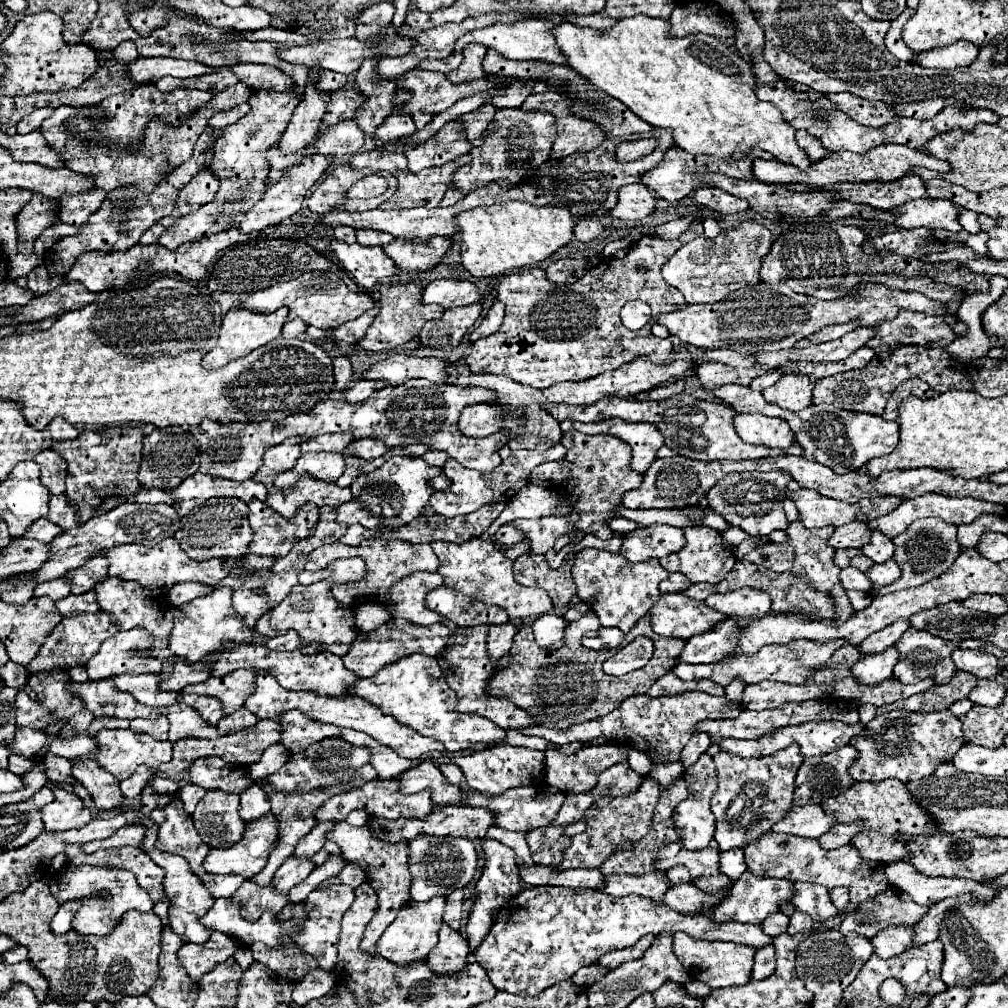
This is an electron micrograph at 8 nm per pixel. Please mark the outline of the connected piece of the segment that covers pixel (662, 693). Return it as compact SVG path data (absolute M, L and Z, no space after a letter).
M673 671L665 673L665 677L657 679L655 685L647 691L649 697L675 697L687 691L705 691L709 695L723 695L725 689L721 685L713 685L713 681L683 681Z

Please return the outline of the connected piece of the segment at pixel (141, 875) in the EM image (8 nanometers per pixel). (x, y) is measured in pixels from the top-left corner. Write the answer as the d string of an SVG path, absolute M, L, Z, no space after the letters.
M65 845L65 857L67 857L67 865L93 865L105 869L131 871L135 873L137 883L149 893L153 903L159 903L165 897L163 891L165 869L153 863L151 857L137 847L119 847L119 849L85 853L81 845Z

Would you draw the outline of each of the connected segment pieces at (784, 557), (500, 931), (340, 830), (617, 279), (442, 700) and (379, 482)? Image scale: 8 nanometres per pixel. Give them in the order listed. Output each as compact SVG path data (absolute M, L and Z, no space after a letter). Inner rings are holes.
M801 519L789 523L787 527L787 535L789 535L789 541L781 543L781 545L765 545L765 547L757 547L753 551L749 551L741 561L751 561L751 563L757 563L757 565L763 565L771 571L777 571L777 573L791 573L795 577L803 577L807 581L809 587L821 591L821 593L827 593L829 597L833 597L833 605L835 605L835 619L833 619L833 625L843 625L849 617L853 617L855 609L851 607L847 595L845 595L845 589L841 587L841 581L839 581L839 569L833 565L833 549L827 545L829 537L833 535L835 527L833 525L827 525L822 528L807 529Z
M531 887L521 891L517 897L509 901L509 907L501 909L495 917L495 923L491 925L489 933L481 941L481 945L473 951L473 959L487 971L491 983L501 991L521 993L521 995L537 995L543 989L569 979L577 969L583 965L591 965L605 953L613 949L625 949L635 945L643 935L653 933L677 933L685 931L687 935L695 939L707 939L707 941L733 941L743 943L751 947L763 947L769 945L771 939L763 933L761 927L749 925L749 923L717 923L707 915L681 915L667 905L655 903L653 899L641 897L641 895L627 895L627 897L613 897L607 893L601 893L597 889L569 889L569 887Z
M339 821L335 823L335 827L329 831L329 839L335 841L343 853L343 857L349 863L359 865L361 869L365 869L367 875L367 883L375 889L377 897L379 897L379 909L373 917L373 921L367 925L365 929L365 937L361 941L361 947L369 953L377 953L375 951L375 943L379 941L381 933L387 929L387 925L397 917L399 909L411 899L409 897L409 869L407 869L407 859L409 859L409 841L399 841L399 843L387 843L381 841L373 835L373 831L365 825L365 827L353 827L347 821Z
M695 221L673 241L645 235L631 245L623 259L603 259L603 265L593 267L573 285L549 283L545 271L539 267L519 269L517 273L503 277L497 289L497 299L505 305L505 321L497 333L471 345L465 363L473 373L507 375L517 383L545 389L559 381L583 381L601 375L603 371L629 363L637 355L667 361L667 355L673 349L671 339L655 337L651 327L657 313L682 308L685 299L675 287L663 281L659 269L681 245L701 235L701 221ZM637 267L645 267L647 273L639 275ZM631 299L641 299L653 309L651 321L639 331L629 331L619 317L621 307Z
M409 655L399 659L397 663L387 665L377 675L369 679L357 681L353 687L353 695L363 697L377 705L385 715L395 717L399 723L415 729L425 737L433 737L445 745L447 751L469 749L473 743L495 743L505 737L505 731L497 727L493 721L479 717L475 713L457 713L455 705L457 695L447 685L443 671L437 663L437 657L425 655Z
M391 457L379 469L371 473L363 473L353 481L351 485L353 499L349 503L339 505L337 521L347 523L347 525L359 523L369 529L377 529L377 527L395 529L395 527L407 525L409 521L419 517L425 505L429 503L429 497L435 493L429 481L437 475L443 475L443 469L431 467L425 459Z

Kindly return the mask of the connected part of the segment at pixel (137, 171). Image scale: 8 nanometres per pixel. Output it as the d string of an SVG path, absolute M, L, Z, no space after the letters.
M239 81L237 85L233 85L233 87L229 87L229 89L221 91L221 93L215 93L213 99L209 101L209 105L203 105L203 107L195 109L193 113L189 113L185 117L185 123L179 125L179 127L167 125L167 121L163 121L161 117L153 117L149 121L149 125L145 127L145 135L141 137L141 149L139 147L133 147L133 149L111 151L109 147L93 145L91 139L79 139L79 137L75 137L71 133L71 129L65 125L67 119L71 115L77 115L77 113L89 113L91 115L91 123L93 125L99 125L103 119L99 117L99 113L95 113L95 107L69 107L69 105L61 105L61 107L55 109L55 113L49 119L45 119L41 123L41 129L39 131L45 137L47 145L63 159L65 167L71 169L71 171L75 171L75 173L79 173L79 175L89 177L95 187L109 191L109 189L115 189L117 185L131 183L131 185L141 185L141 189L145 189L145 193L149 193L149 189L153 189L153 185L157 185L157 181L165 173L167 161L173 167L179 167L181 163L189 161L197 137L203 133L203 129L207 127L207 119L215 111L231 109L233 105L245 103L249 97L251 97L251 89L245 83Z

